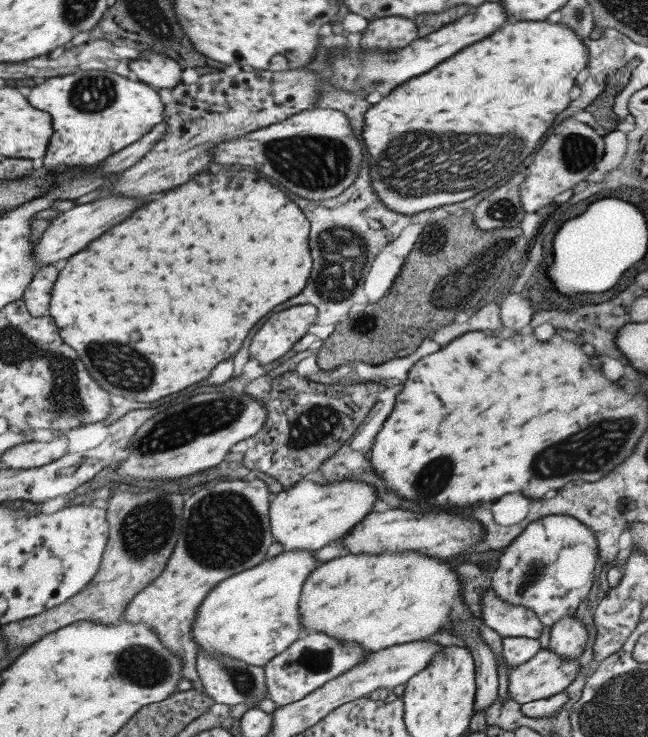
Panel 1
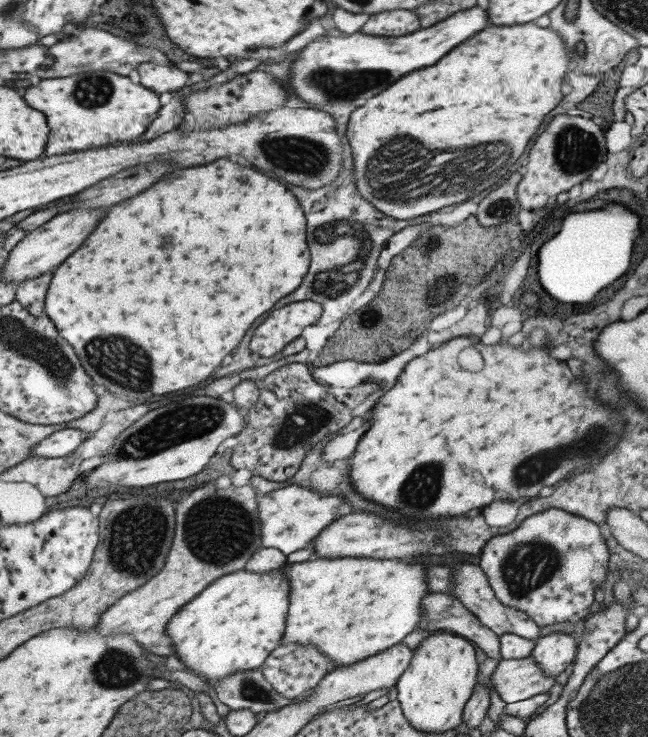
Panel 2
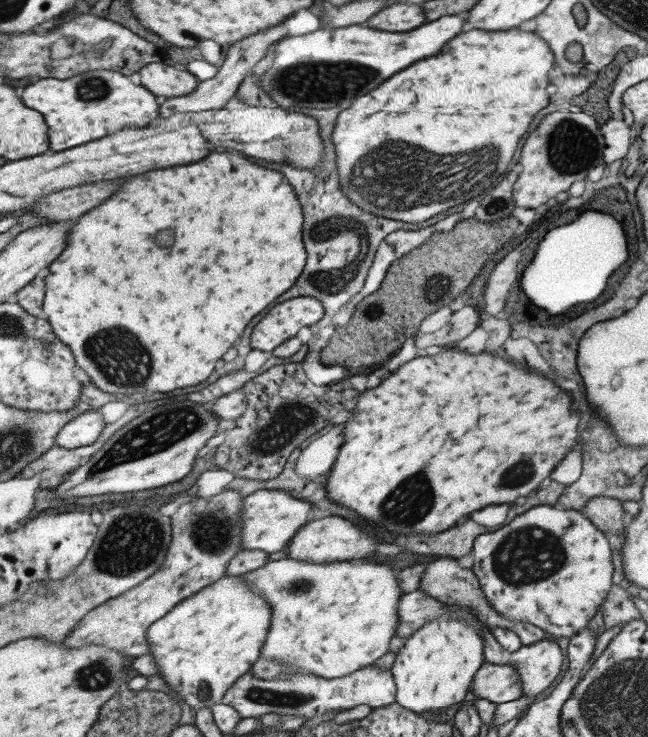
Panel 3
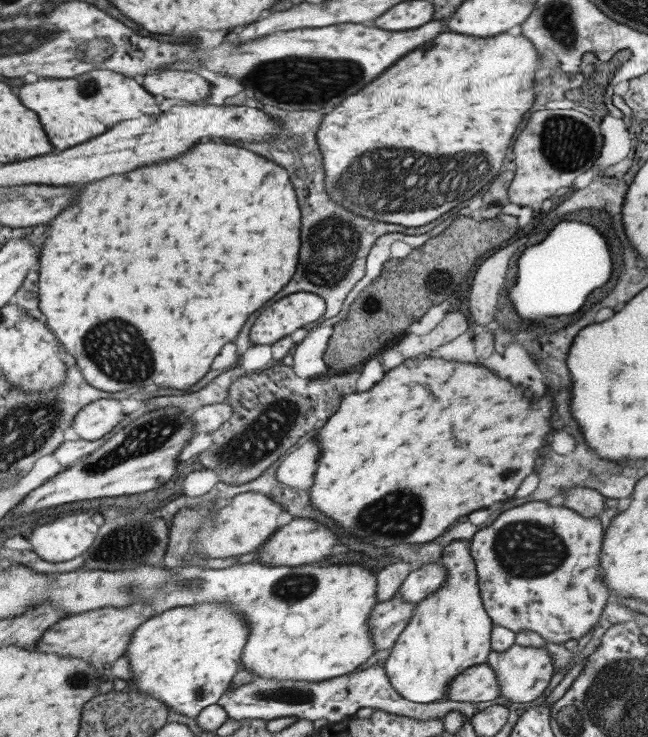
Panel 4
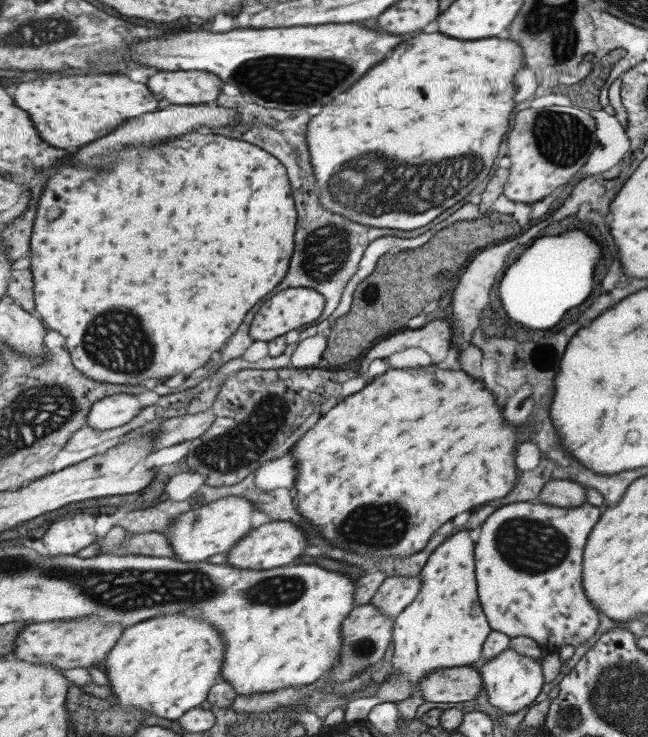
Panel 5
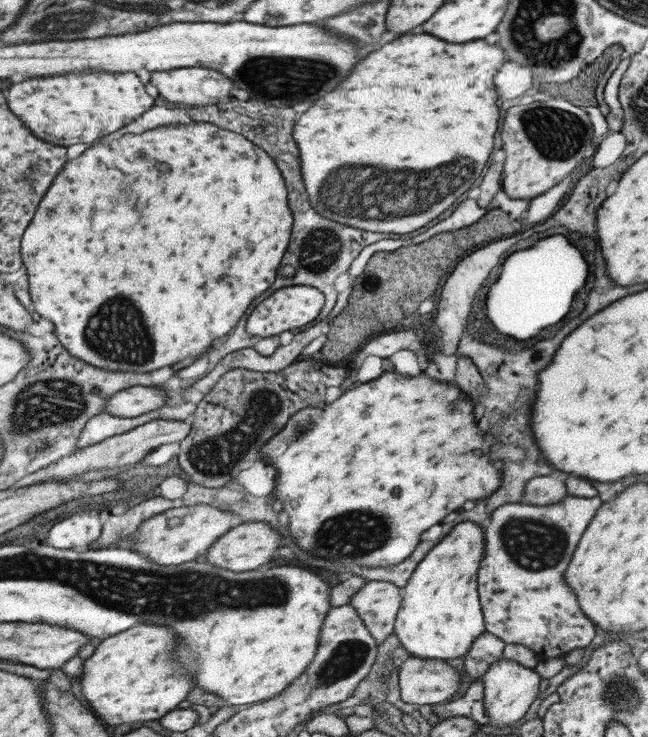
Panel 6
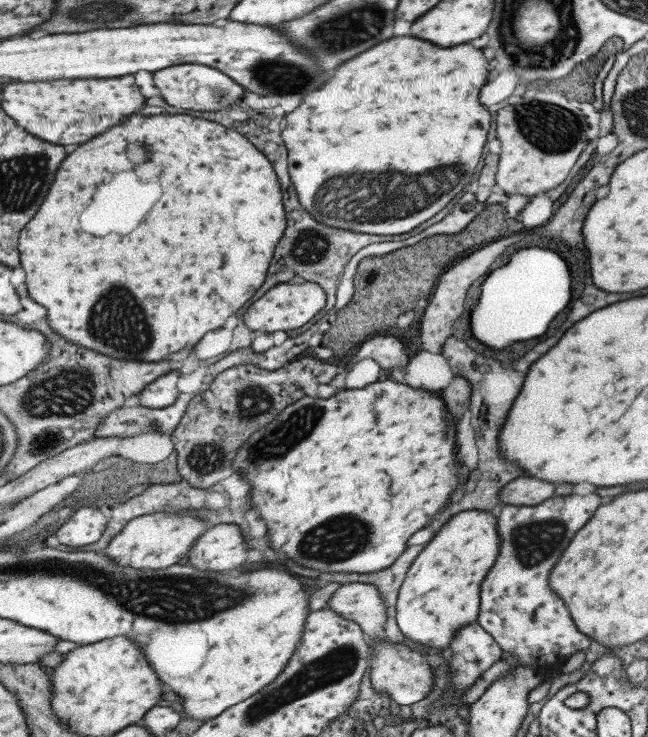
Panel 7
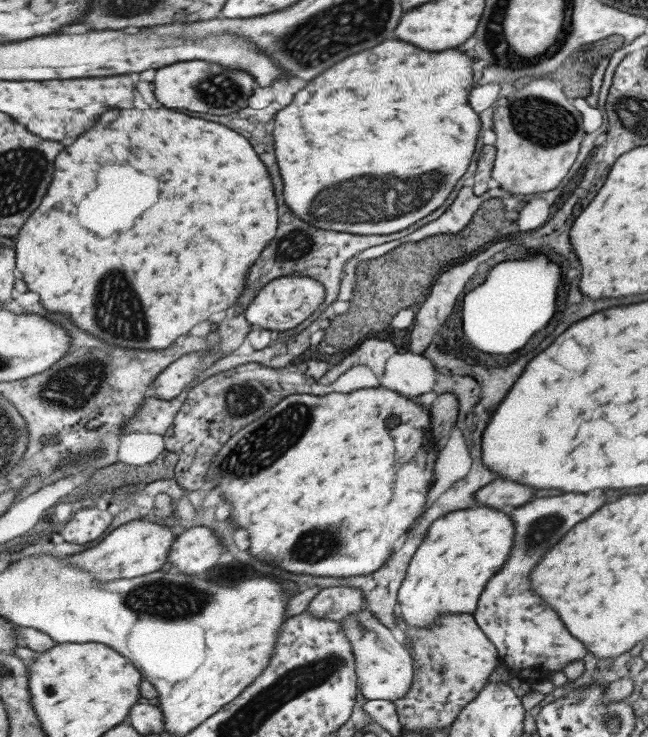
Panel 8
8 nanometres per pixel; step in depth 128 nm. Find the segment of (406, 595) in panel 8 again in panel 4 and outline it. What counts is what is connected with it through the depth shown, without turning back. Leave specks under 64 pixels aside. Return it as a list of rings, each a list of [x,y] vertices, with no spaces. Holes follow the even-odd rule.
[[[461,540],[450,542],[443,548],[437,562],[447,571],[445,582],[439,586],[439,590],[433,590],[423,600],[415,603],[415,610],[411,612],[407,626],[394,642],[383,664],[387,679],[395,692],[404,700],[416,704],[433,703],[435,700],[444,698],[447,695],[447,686],[455,679],[455,676],[461,675],[467,668],[486,663],[491,652],[492,624],[483,609],[478,593],[476,570],[467,542]]]

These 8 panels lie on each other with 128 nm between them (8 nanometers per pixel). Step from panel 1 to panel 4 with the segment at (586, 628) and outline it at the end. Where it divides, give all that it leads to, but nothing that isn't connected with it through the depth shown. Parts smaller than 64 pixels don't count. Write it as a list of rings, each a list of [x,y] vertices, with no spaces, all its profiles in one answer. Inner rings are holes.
[[[393,596],[389,600],[378,602],[369,612],[367,625],[372,630],[372,640],[378,650],[390,650],[400,636],[411,612],[415,610],[415,603],[403,601]],[[514,644],[504,652],[491,651],[486,664],[495,672],[499,683],[501,697],[511,703],[526,703],[539,697],[547,685],[555,670],[552,664],[552,656],[545,648],[529,648],[529,646],[517,646]]]

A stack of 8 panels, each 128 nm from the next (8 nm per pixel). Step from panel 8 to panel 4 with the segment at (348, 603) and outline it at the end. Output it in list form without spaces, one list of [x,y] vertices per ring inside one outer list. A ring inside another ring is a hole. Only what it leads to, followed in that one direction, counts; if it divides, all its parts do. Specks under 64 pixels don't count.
[[[437,561],[413,567],[412,571],[403,578],[403,582],[394,596],[403,601],[417,603],[431,594],[433,590],[439,590],[439,586],[445,582],[445,578],[447,578],[447,571]]]

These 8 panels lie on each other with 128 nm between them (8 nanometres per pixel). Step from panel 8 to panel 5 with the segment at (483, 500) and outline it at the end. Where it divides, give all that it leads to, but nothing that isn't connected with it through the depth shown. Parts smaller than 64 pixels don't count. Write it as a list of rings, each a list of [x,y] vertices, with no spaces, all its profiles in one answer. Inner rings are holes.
[[[549,480],[541,488],[535,501],[559,508],[575,508],[586,503],[585,488],[576,482]]]

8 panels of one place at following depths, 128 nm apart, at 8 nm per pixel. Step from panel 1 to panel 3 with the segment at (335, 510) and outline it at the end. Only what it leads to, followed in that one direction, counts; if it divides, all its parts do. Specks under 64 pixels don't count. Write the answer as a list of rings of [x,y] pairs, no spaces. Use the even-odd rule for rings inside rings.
[[[257,490],[249,496],[243,497],[241,502],[241,550],[279,552],[287,548],[291,536],[294,535],[305,522],[309,521],[310,506],[307,501],[291,496],[283,490]]]

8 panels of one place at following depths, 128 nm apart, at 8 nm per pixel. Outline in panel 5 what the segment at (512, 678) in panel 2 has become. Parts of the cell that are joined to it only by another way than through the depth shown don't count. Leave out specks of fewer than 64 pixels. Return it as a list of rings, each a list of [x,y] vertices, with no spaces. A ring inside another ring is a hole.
[[[477,665],[449,668],[430,673],[423,681],[419,681],[417,690],[425,702],[431,703],[459,703],[475,700],[483,690],[481,676]]]

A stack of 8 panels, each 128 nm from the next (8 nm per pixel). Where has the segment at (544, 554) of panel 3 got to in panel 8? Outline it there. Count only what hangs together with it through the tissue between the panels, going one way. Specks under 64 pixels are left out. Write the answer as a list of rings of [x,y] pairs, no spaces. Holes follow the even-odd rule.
[[[561,494],[537,498],[509,514],[517,528],[509,558],[483,588],[471,616],[496,649],[498,667],[507,671],[511,678],[537,680],[540,685],[548,681],[555,671],[561,672],[565,664],[581,660],[587,654],[583,644],[571,638],[571,634],[565,630],[559,616],[555,616],[555,612],[543,600],[539,600],[539,596],[535,596],[529,584],[529,572],[541,560],[543,552],[557,544],[571,526],[591,516],[601,504],[603,496]]]

